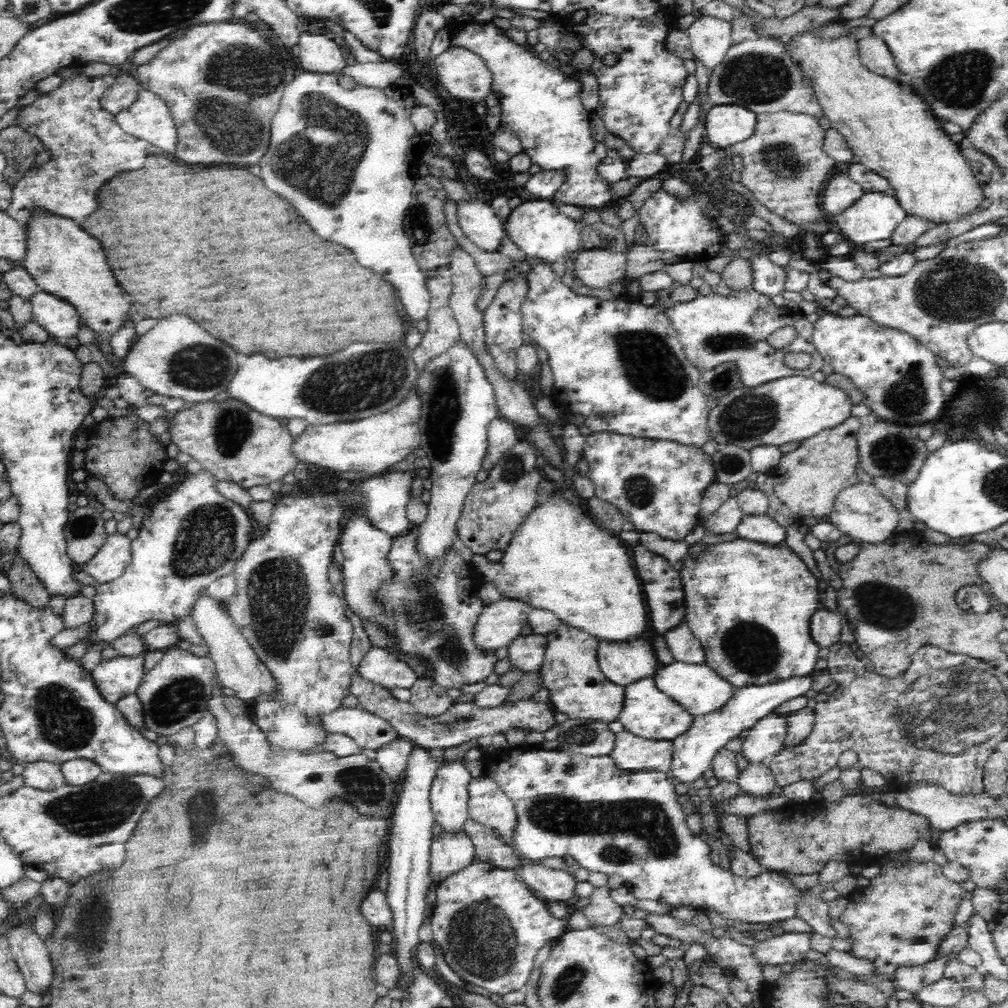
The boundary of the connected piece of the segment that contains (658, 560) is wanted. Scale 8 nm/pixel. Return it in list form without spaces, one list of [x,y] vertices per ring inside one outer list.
[[[642,545],[634,547],[634,558],[632,560],[634,560],[636,573],[642,583],[642,591],[648,606],[652,631],[665,635],[668,631],[680,626],[680,624],[686,623],[686,596],[679,570],[670,565],[666,558],[651,552],[649,548]]]

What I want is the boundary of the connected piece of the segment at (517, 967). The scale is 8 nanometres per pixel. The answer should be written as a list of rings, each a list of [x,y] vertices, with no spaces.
[[[474,858],[472,864],[449,874],[437,885],[436,903],[430,916],[433,943],[440,946],[445,961],[463,981],[486,988],[490,993],[503,996],[514,990],[523,990],[538,950],[554,943],[568,930],[567,919],[552,917],[546,901],[532,894],[514,869],[498,868]]]

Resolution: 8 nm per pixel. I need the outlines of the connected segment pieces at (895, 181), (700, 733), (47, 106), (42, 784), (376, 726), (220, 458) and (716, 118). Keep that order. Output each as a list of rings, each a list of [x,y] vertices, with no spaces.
[[[826,23],[810,26],[798,34],[768,37],[782,41],[785,54],[809,77],[814,98],[830,125],[847,140],[853,152],[853,162],[863,164],[868,170],[886,178],[890,188],[896,191],[895,198],[910,216],[923,216],[937,225],[978,210],[984,203],[982,190],[962,156],[959,144],[953,143],[950,135],[943,131],[927,102],[912,92],[906,92],[900,82],[872,73],[864,67],[859,56],[859,41],[850,31],[838,38],[825,38],[821,34],[824,25]]]
[[[807,675],[762,686],[750,685],[735,689],[733,697],[722,708],[710,714],[693,718],[690,728],[686,732],[682,732],[680,736],[672,739],[673,759],[667,776],[675,783],[684,782],[684,784],[690,786],[698,783],[702,779],[704,771],[711,767],[716,753],[729,740],[738,737],[742,730],[752,728],[752,725],[757,720],[768,716],[770,712],[774,712],[774,709],[778,708],[780,704],[784,704],[786,700],[804,696],[811,687],[812,680],[814,680],[814,677]]]
[[[110,73],[100,77],[76,74],[18,114],[14,126],[36,136],[44,150],[50,152],[50,159],[45,164],[33,166],[16,182],[12,204],[5,210],[6,214],[26,224],[30,210],[43,208],[82,224],[98,208],[98,190],[110,178],[118,172],[138,170],[148,156],[162,154],[150,142],[124,132],[116,115],[102,109],[102,95],[114,80]]]
[[[38,761],[24,764],[22,772],[24,786],[40,790],[54,790],[65,784],[65,776],[60,764],[48,761]]]
[[[338,706],[330,712],[320,714],[318,721],[327,734],[346,735],[354,740],[358,747],[370,748],[375,752],[402,739],[388,721],[358,707]]]
[[[228,397],[221,402],[212,400],[195,403],[189,409],[170,416],[170,419],[168,431],[171,442],[179,448],[179,452],[185,452],[192,459],[200,462],[203,470],[211,472],[217,480],[236,482],[248,490],[256,485],[268,485],[276,480],[282,481],[282,478],[288,472],[292,472],[298,464],[298,459],[290,451],[290,444],[294,442],[294,437],[288,431],[286,422],[256,412],[236,399]]]
[[[736,104],[714,105],[706,114],[707,144],[719,151],[750,138],[756,132],[758,115]]]

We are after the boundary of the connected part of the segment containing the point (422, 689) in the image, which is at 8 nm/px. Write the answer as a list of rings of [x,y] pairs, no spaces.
[[[417,678],[409,689],[411,692],[409,701],[420,714],[440,716],[452,704],[452,698],[432,679]]]

